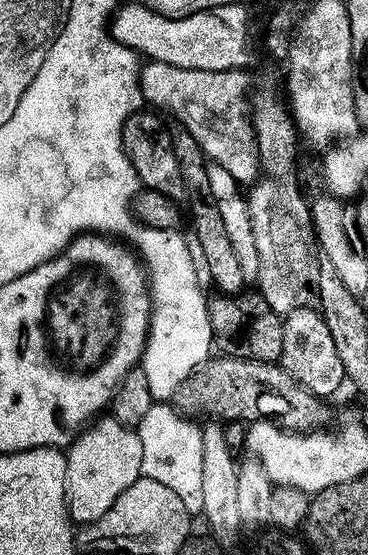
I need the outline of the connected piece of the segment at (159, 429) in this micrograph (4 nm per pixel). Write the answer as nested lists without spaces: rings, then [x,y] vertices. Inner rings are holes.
[[[153,402],[142,417],[136,432],[142,444],[141,476],[154,479],[169,487],[182,500],[189,516],[196,517],[202,512],[204,501],[202,490],[202,430],[194,427],[189,418],[178,413],[171,404]]]

